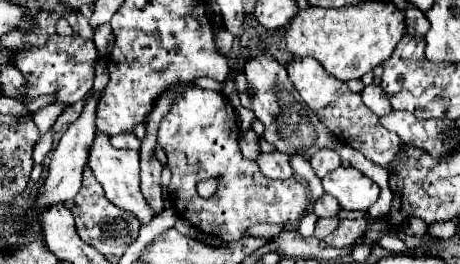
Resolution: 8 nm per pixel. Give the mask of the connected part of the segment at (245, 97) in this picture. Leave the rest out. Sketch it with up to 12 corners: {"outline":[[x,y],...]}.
{"outline":[[263,39],[245,63],[241,105],[277,151],[311,159],[333,147],[381,187],[371,219],[387,215],[387,171],[337,141],[289,83]]}

